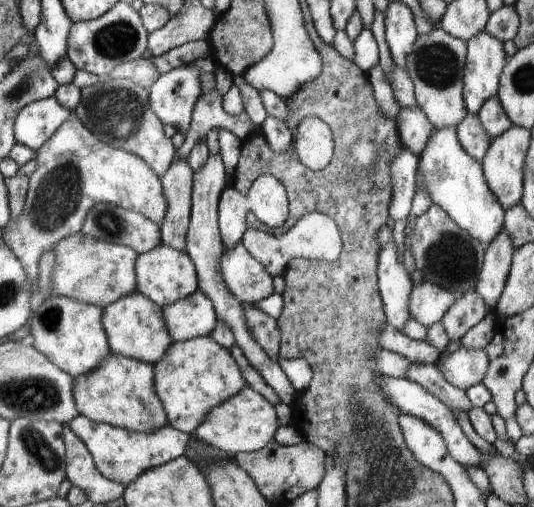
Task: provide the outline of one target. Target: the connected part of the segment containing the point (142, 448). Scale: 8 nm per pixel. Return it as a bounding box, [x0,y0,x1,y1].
[67,414,192,487]

